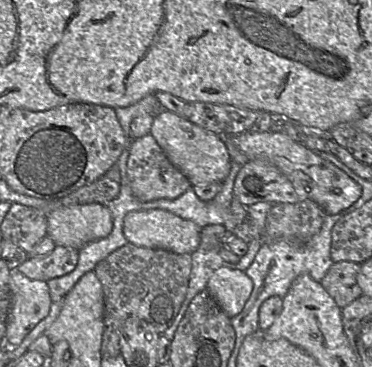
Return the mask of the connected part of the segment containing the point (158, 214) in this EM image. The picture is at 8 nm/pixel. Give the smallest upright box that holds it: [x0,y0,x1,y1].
[123,209,201,254]

